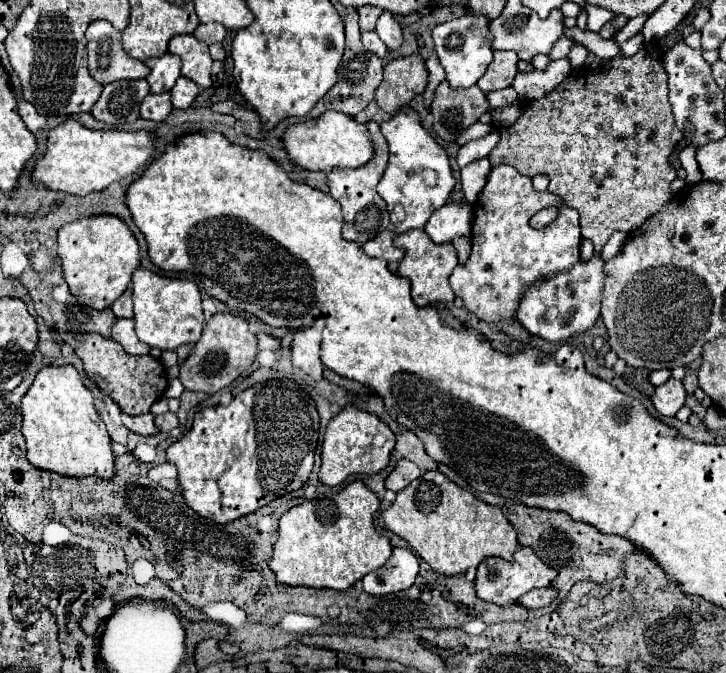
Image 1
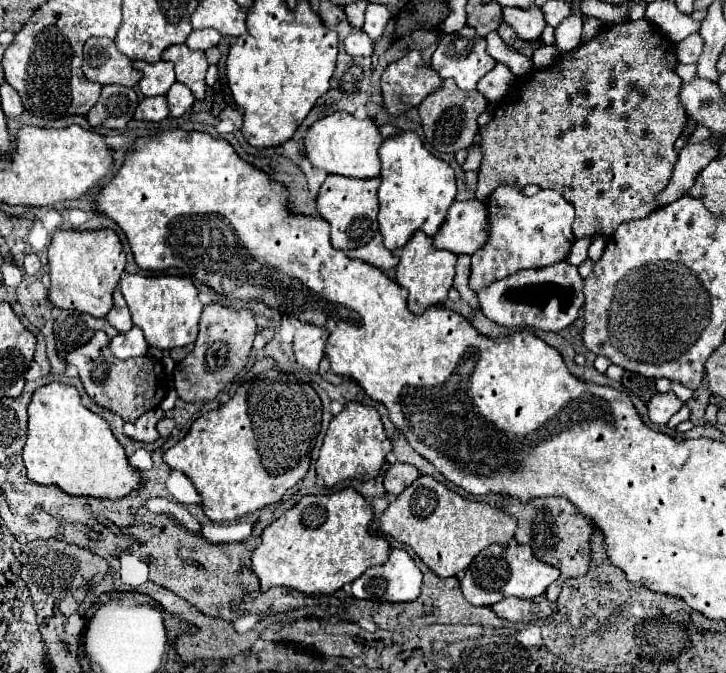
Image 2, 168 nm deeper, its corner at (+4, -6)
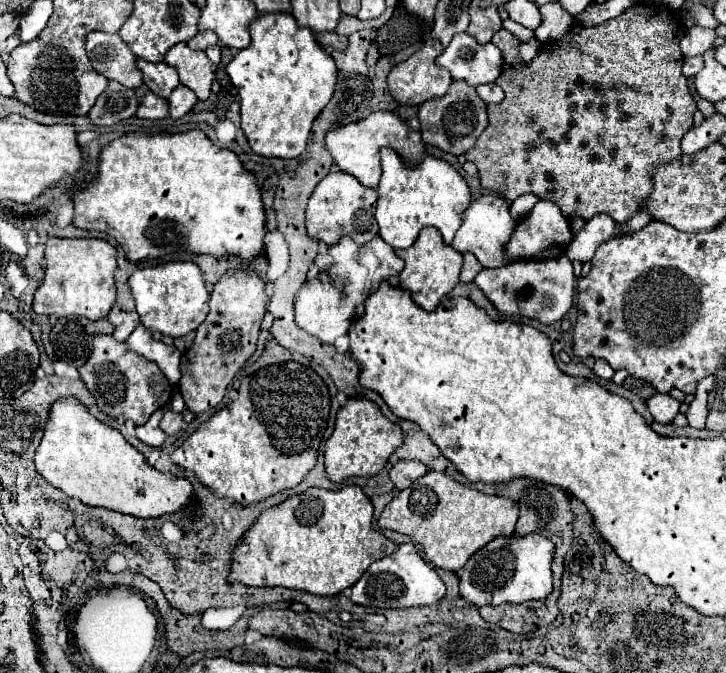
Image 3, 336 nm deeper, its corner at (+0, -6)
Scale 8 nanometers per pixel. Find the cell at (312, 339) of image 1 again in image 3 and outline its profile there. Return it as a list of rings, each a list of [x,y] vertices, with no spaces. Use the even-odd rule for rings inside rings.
[[[380,236],[372,238],[364,246],[356,246],[352,238],[342,238],[336,246],[328,246],[328,252],[318,254],[314,258],[314,266],[316,274],[306,280],[306,284],[294,298],[296,324],[308,334],[318,336],[322,342],[332,344],[338,336],[346,334],[354,318],[364,312],[364,300],[368,298],[368,294],[372,294],[390,276],[402,272],[404,260],[396,256],[392,246],[388,246]],[[360,254],[366,254],[368,262],[378,262],[378,266],[374,266],[374,270],[370,272],[368,266],[360,262]]]

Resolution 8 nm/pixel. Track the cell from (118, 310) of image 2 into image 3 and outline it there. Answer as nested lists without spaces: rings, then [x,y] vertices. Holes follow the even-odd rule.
[[[116,282],[116,288],[118,288],[118,296],[116,296],[116,302],[108,314],[108,320],[114,324],[112,336],[116,340],[124,342],[134,332],[134,328],[140,326],[140,316],[136,314],[130,286],[126,282]]]

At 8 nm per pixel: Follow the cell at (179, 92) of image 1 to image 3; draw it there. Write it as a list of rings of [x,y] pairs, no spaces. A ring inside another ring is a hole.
[[[178,86],[172,94],[170,94],[170,98],[168,98],[168,110],[170,110],[170,118],[182,118],[194,104],[198,102],[198,98],[196,98],[196,94],[190,90],[190,88],[186,88],[186,86]]]

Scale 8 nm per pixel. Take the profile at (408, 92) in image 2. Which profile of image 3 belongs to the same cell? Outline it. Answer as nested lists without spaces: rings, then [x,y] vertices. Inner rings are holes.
[[[426,38],[426,42],[422,44],[420,50],[416,50],[408,60],[404,60],[392,68],[392,72],[388,74],[388,88],[400,104],[422,104],[424,100],[432,100],[432,98],[444,96],[448,92],[452,78],[450,78],[448,70],[440,70],[440,66],[436,66],[436,58],[442,54],[442,50],[444,48],[438,40]]]

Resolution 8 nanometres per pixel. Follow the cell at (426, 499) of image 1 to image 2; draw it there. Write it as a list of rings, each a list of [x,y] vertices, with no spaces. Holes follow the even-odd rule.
[[[420,476],[390,502],[378,520],[378,528],[382,534],[408,544],[436,576],[450,578],[466,570],[472,558],[488,544],[510,544],[516,532],[516,518],[488,504],[466,500],[432,476]]]

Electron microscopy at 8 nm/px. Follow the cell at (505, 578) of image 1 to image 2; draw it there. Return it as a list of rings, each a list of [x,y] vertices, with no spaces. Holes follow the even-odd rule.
[[[510,544],[506,548],[502,546],[488,546],[482,550],[472,564],[468,566],[464,580],[460,582],[464,598],[474,604],[474,606],[492,606],[508,596],[518,596],[518,598],[536,598],[546,592],[546,588],[558,580],[560,570],[548,564],[542,564],[536,560],[532,550],[524,544]]]

